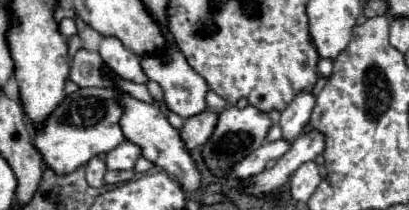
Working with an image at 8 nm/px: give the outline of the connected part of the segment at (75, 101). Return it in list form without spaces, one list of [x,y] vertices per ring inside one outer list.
[[[78,89],[68,95],[50,115],[48,119],[34,129],[34,147],[42,155],[46,167],[50,167],[56,175],[68,175],[78,167],[86,165],[92,157],[108,153],[116,145],[124,141],[118,119],[122,109],[116,103],[116,93],[112,89]]]

